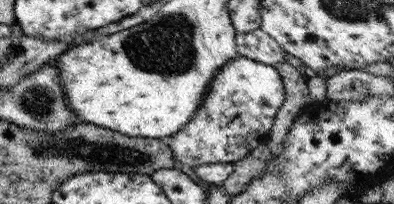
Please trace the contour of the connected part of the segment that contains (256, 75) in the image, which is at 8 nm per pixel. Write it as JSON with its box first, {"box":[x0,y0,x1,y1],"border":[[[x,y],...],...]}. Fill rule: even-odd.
{"box":[168,55,284,168],"border":[[[236,55],[214,73],[208,92],[196,114],[177,133],[172,133],[168,147],[176,161],[197,168],[206,164],[233,164],[256,146],[266,143],[274,116],[284,100],[284,88],[277,70]]]}

